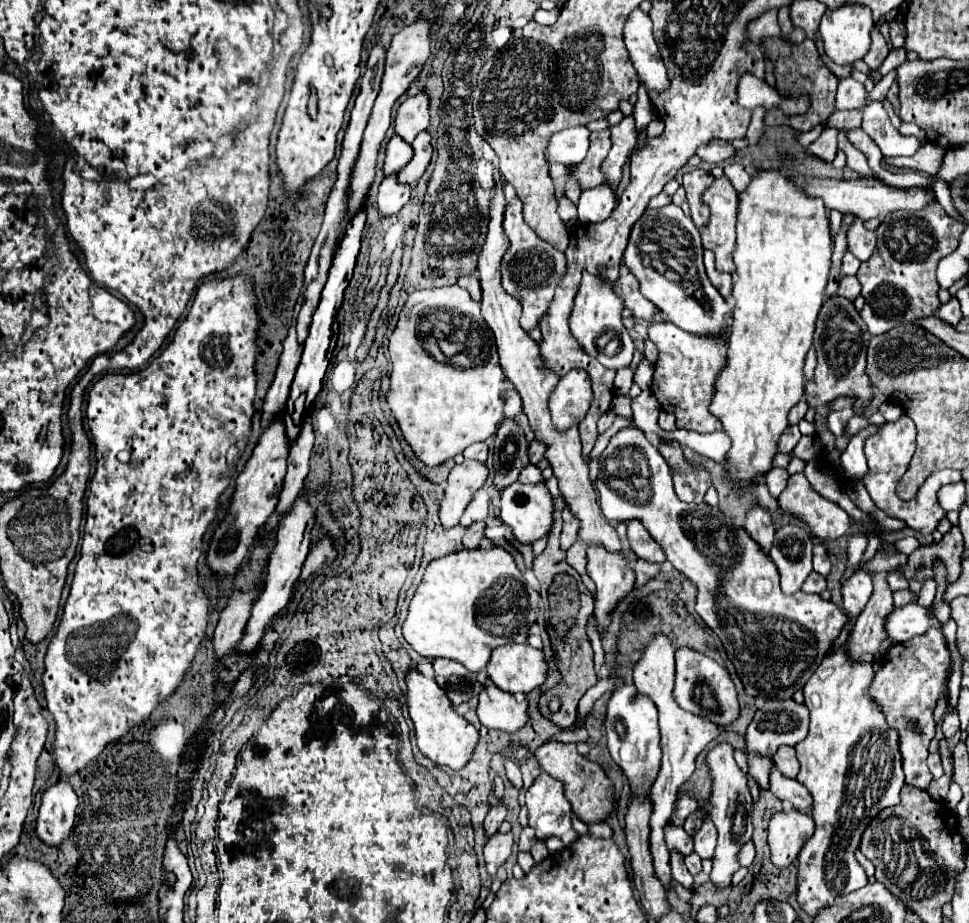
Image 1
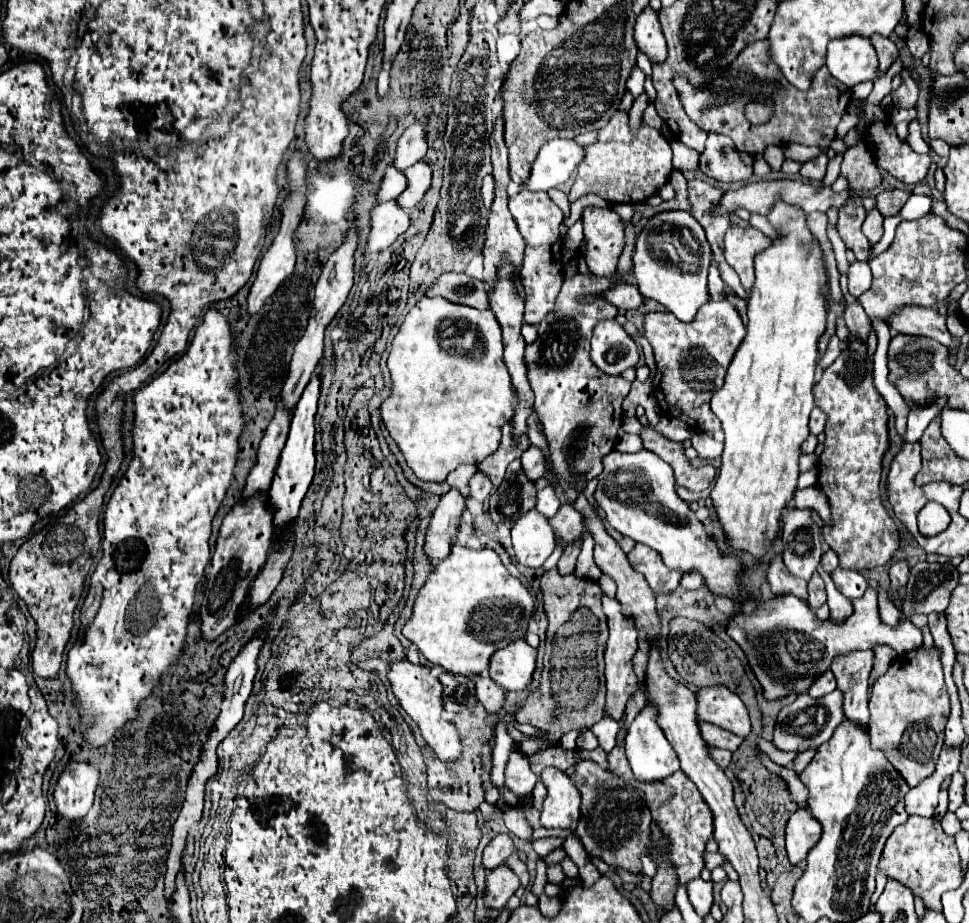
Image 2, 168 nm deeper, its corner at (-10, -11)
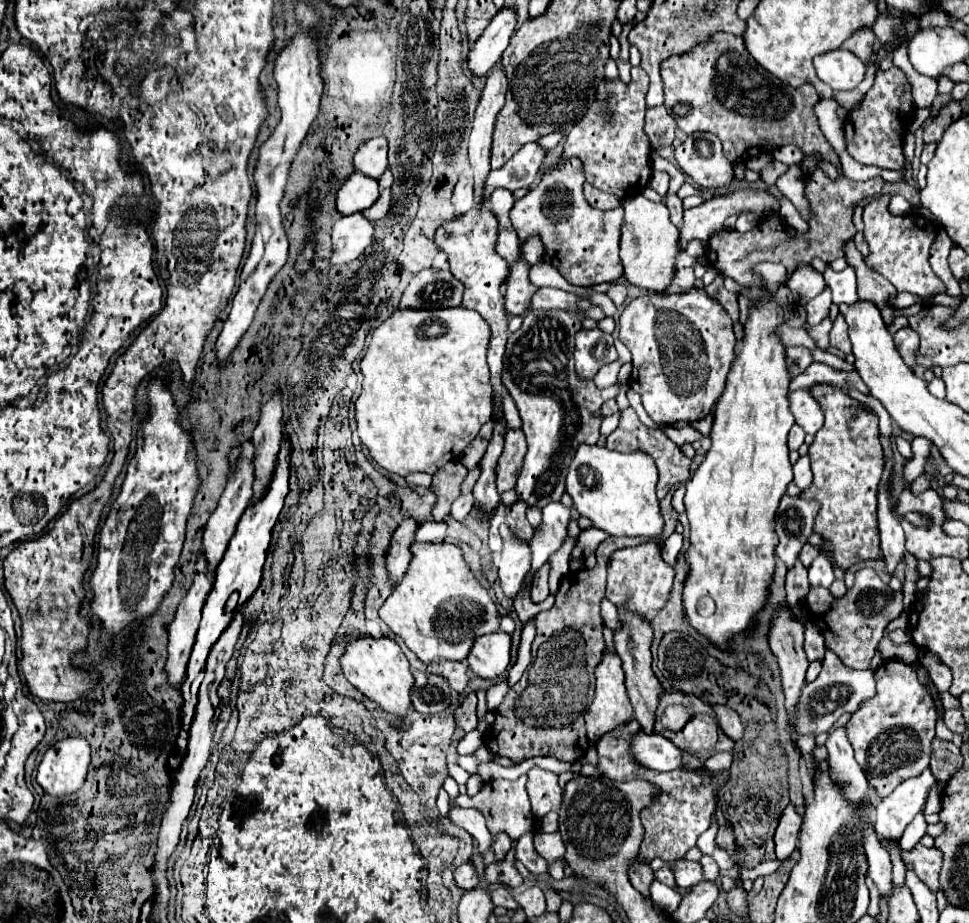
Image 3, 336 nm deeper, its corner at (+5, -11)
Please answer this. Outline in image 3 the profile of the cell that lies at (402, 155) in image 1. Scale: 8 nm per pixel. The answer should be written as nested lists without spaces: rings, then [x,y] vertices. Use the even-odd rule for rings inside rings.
[[[351,173],[339,187],[335,205],[341,215],[351,215],[357,211],[365,211],[377,201],[379,185],[375,179],[369,179],[361,173]]]

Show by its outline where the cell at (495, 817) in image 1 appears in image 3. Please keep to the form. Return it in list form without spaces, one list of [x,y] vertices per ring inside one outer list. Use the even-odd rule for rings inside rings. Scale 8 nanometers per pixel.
[[[471,863],[457,867],[455,873],[453,873],[453,879],[455,879],[455,885],[457,885],[461,891],[471,891],[471,889],[475,889],[477,883],[479,883],[477,873],[475,873],[475,869],[473,869]]]

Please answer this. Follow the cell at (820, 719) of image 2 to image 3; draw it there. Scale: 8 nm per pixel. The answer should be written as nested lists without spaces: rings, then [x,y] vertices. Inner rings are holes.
[[[825,651],[823,659],[823,669],[817,675],[813,683],[805,683],[803,695],[801,695],[801,719],[797,719],[797,727],[801,731],[813,731],[815,735],[829,731],[837,719],[845,713],[855,713],[867,699],[875,695],[875,677],[871,669],[865,671],[855,671],[851,667],[845,667],[833,651]]]

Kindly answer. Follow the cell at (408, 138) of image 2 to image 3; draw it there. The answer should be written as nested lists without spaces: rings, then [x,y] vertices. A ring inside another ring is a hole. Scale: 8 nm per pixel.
[[[383,137],[365,141],[353,155],[353,169],[373,179],[377,179],[387,167],[387,141]]]

